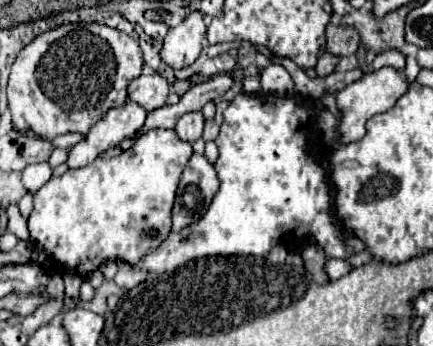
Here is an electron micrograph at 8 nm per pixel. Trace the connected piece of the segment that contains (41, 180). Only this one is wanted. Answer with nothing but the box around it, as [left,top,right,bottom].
[22,162,52,192]

